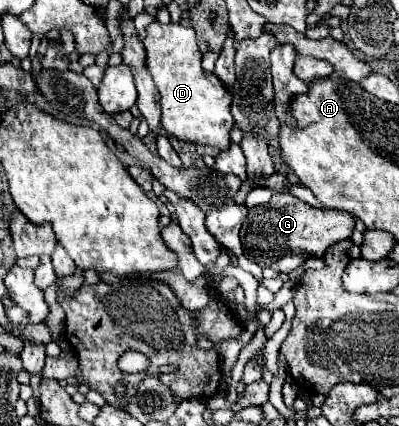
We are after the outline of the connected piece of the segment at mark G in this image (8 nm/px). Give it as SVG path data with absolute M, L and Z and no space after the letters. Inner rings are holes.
M273 192L267 204L253 206L241 226L241 244L253 262L277 272L293 272L307 258L321 258L325 250L341 240L351 238L355 230L353 214L341 210L323 210L305 204L289 192Z

